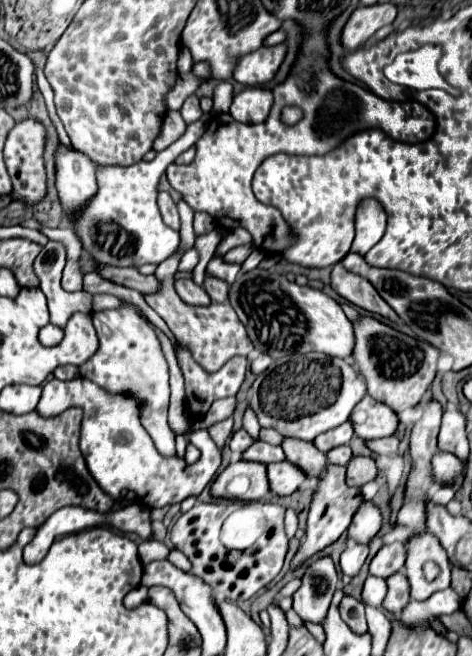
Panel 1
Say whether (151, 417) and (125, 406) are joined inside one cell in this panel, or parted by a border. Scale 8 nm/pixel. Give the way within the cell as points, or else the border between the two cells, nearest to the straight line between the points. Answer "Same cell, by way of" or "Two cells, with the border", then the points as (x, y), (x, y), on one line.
Two cells, with the border (104, 389), (112, 393), (124, 392), (125, 394), (135, 396), (139, 404), (141, 404), (140, 419), (142, 427), (148, 432), (155, 445)

